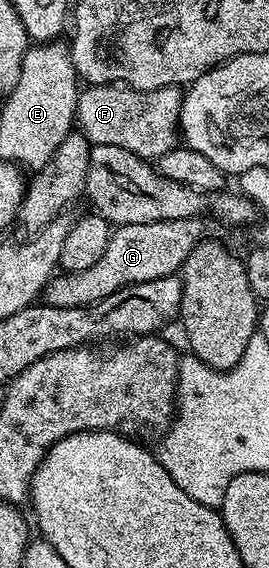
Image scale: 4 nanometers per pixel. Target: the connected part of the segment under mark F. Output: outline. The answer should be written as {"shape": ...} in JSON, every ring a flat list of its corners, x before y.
{"shape":[[117,82,92,84,79,91,76,128,91,145,124,146,124,150,132,150,132,154,141,160,156,162,176,147,180,136,178,119,183,95,183,89,178,86,145,92]]}

